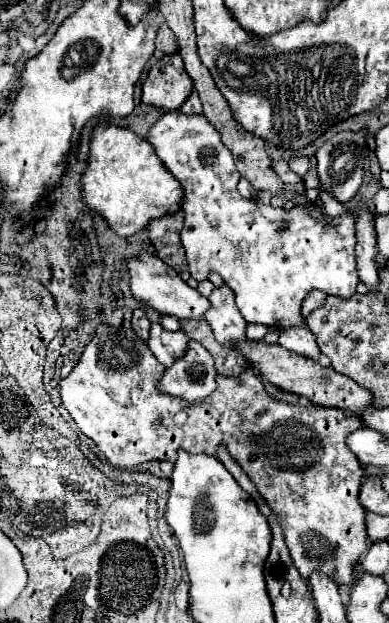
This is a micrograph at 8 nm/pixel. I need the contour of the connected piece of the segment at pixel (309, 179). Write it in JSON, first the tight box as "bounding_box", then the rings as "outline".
{"bounding_box":[303,155,319,189],"outline":[[[313,155],[309,157],[309,169],[307,169],[303,181],[305,181],[305,187],[307,187],[307,189],[319,185],[319,181],[317,181],[317,171],[315,171],[315,157],[313,157]]]}

